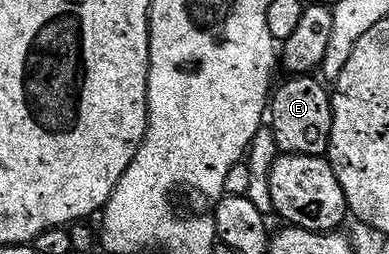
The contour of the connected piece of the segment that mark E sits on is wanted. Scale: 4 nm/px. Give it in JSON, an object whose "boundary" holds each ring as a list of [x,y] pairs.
{"boundary":[[[294,75],[274,93],[274,102],[268,105],[268,121],[274,124],[282,153],[307,153],[323,156],[330,149],[330,132],[334,126],[332,93],[317,81],[314,75]]]}

